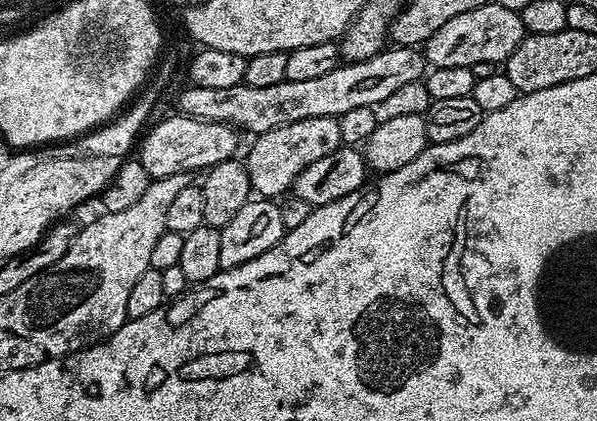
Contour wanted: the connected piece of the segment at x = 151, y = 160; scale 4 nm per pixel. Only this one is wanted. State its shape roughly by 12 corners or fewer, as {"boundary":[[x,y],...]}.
{"boundary":[[174,114],[144,133],[154,180],[214,168],[237,153],[232,124]]}

